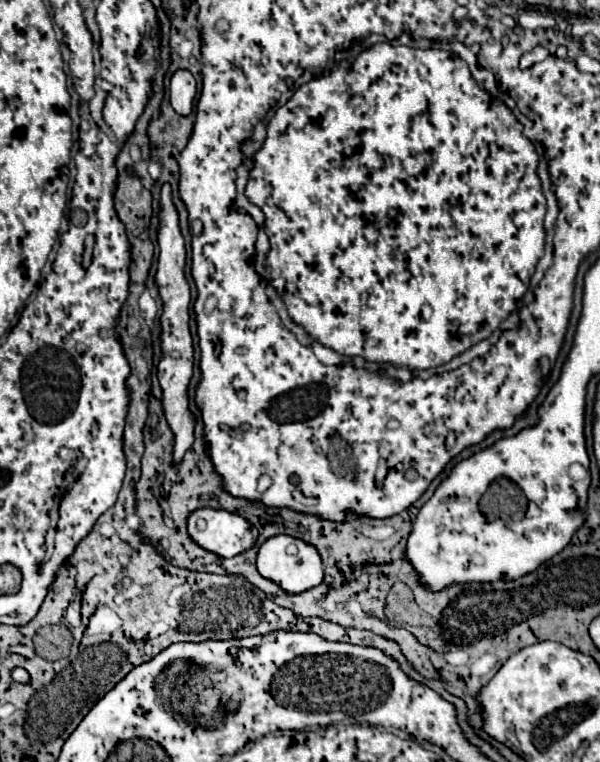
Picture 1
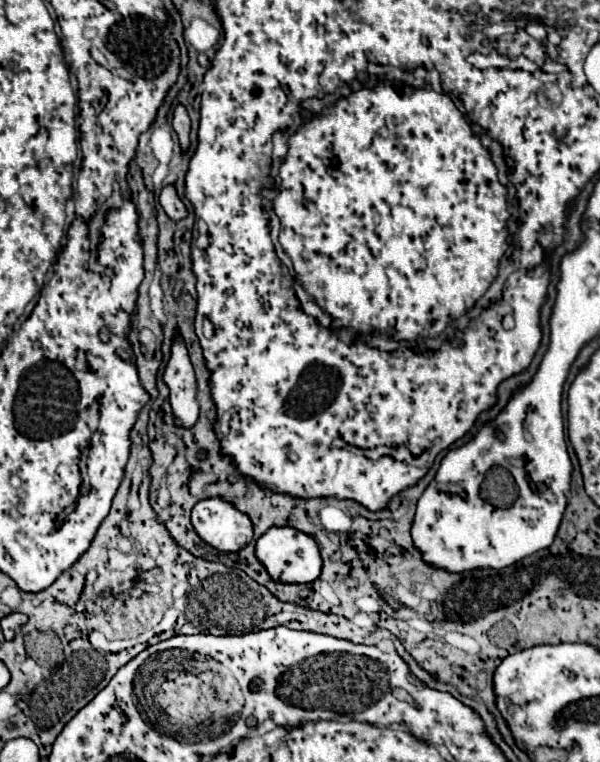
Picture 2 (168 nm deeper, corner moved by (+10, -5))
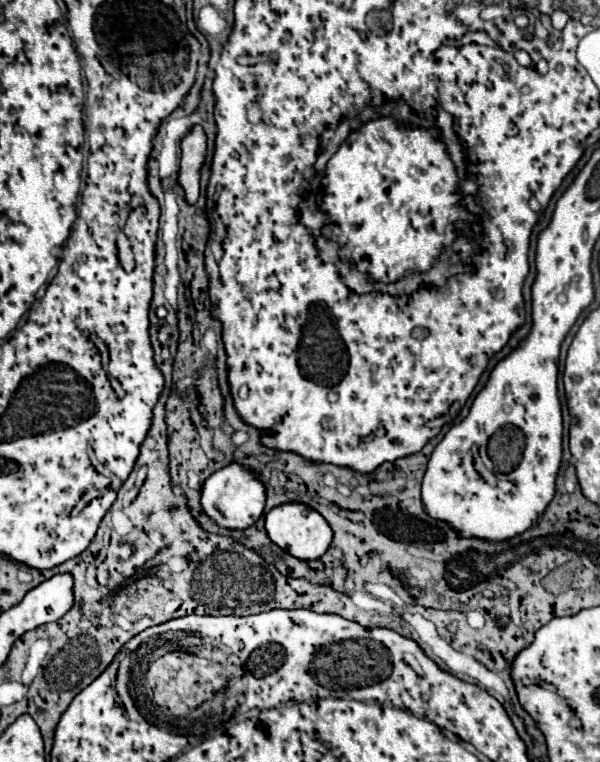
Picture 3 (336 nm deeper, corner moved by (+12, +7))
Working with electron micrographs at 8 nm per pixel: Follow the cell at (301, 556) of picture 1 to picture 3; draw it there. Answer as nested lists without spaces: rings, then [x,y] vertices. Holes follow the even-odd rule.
[[[305,504],[275,506],[265,516],[265,528],[267,528],[269,538],[279,548],[283,548],[285,552],[289,552],[291,556],[295,556],[299,560],[317,560],[317,558],[321,558],[327,552],[327,548],[333,540],[333,530],[327,524],[327,520],[319,512],[315,512],[313,508],[307,508]]]

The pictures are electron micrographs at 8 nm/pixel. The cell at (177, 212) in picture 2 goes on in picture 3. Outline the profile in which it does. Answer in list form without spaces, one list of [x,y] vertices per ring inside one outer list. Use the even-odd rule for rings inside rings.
[[[195,126],[181,144],[183,156],[181,156],[181,174],[179,182],[185,190],[187,202],[195,204],[199,198],[199,178],[201,178],[201,168],[205,162],[205,150],[207,150],[207,136],[201,126]]]

